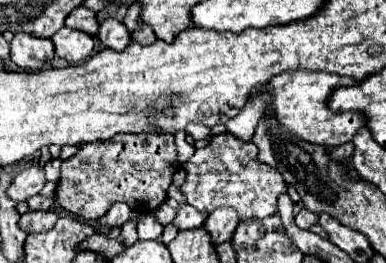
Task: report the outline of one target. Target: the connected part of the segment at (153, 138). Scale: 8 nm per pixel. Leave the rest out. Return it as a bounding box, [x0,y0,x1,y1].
[56,134,180,220]

